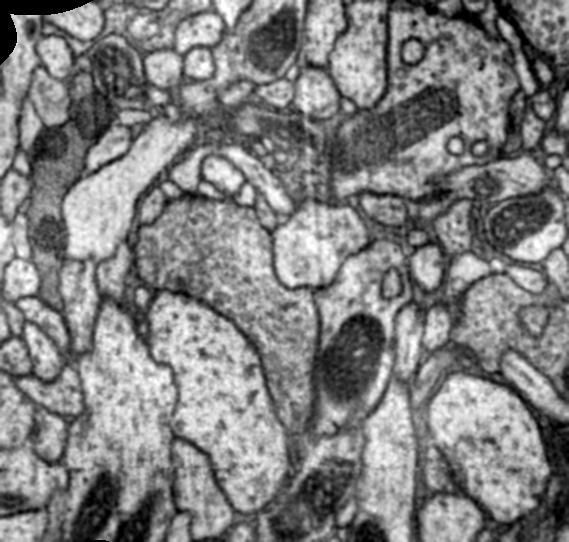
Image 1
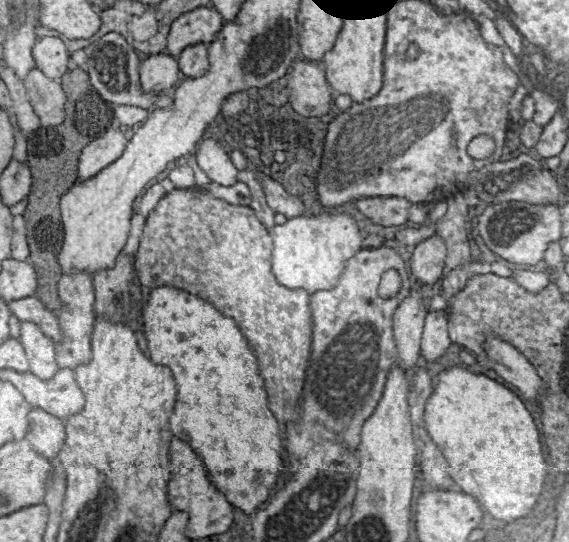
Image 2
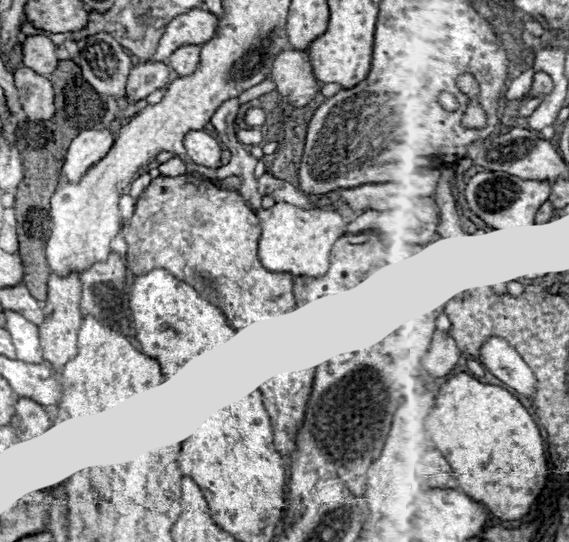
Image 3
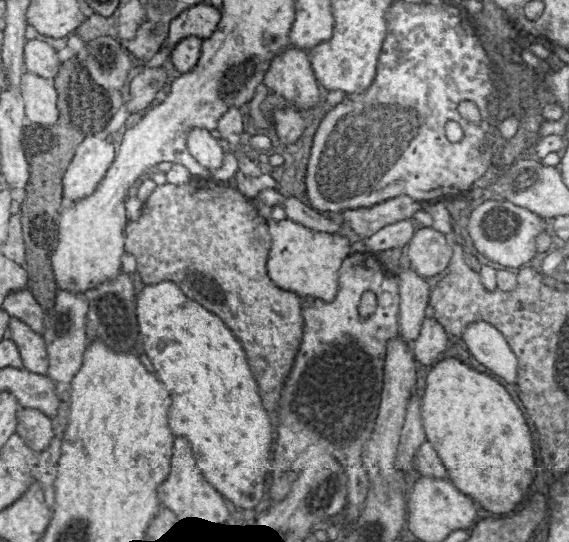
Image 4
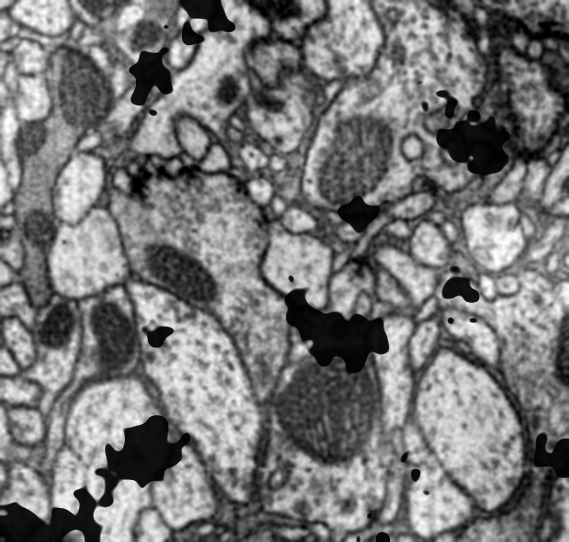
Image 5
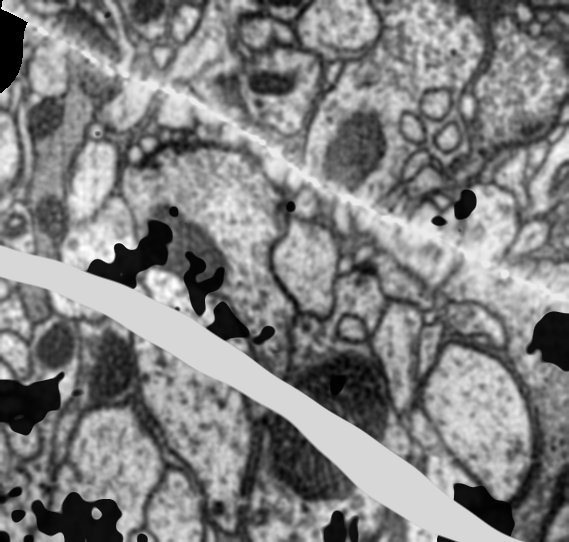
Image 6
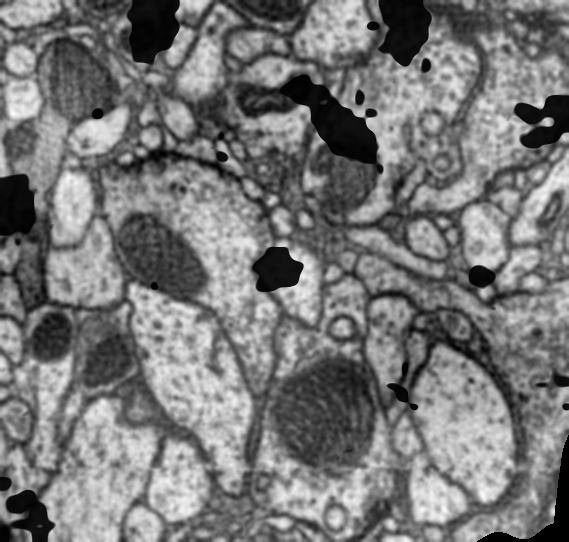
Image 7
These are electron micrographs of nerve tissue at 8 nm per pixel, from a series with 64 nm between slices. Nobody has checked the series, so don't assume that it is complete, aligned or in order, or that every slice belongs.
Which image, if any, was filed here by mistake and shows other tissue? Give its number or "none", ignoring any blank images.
none

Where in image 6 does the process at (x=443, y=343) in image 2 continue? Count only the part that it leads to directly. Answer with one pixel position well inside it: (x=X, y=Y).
(x=430, y=340)

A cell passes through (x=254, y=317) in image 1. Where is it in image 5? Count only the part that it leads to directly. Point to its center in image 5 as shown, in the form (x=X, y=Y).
(x=197, y=235)

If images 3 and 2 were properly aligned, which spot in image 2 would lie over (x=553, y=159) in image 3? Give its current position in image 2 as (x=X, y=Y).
(x=559, y=189)

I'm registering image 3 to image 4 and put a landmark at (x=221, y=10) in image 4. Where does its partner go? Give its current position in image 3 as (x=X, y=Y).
(x=217, y=13)

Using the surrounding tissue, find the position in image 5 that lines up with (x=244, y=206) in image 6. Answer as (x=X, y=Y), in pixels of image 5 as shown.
(x=226, y=224)

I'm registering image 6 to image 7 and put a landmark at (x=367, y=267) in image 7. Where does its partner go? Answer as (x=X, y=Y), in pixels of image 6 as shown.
(x=376, y=266)

